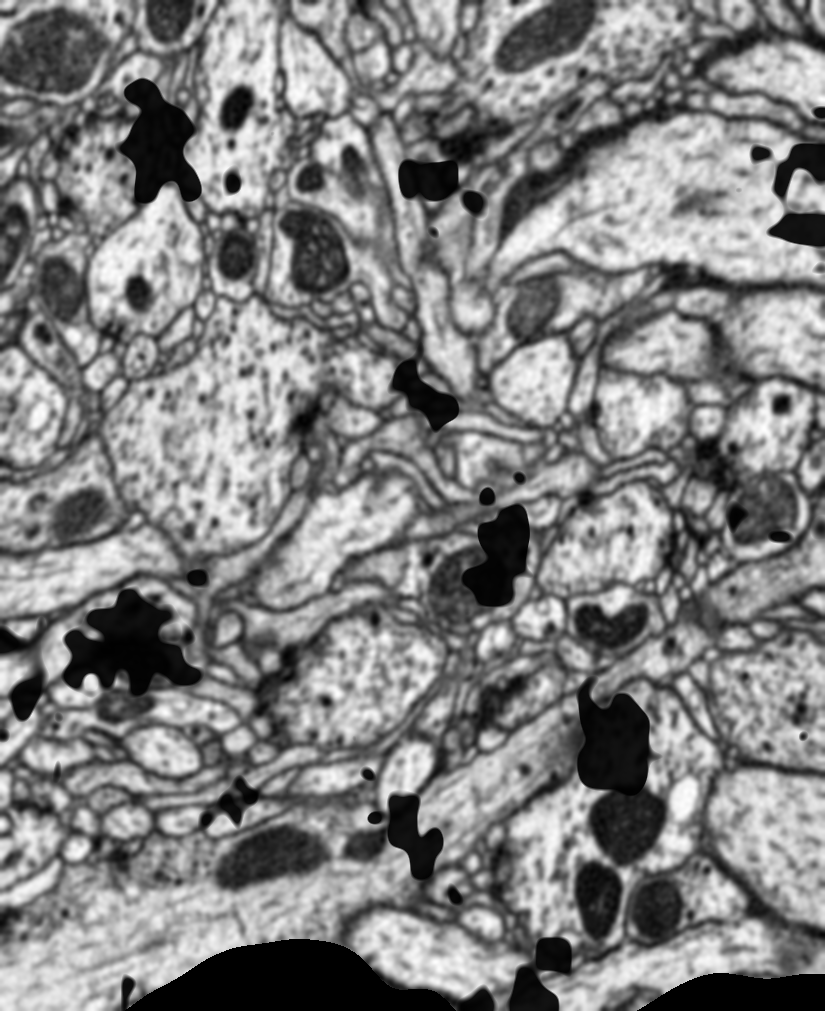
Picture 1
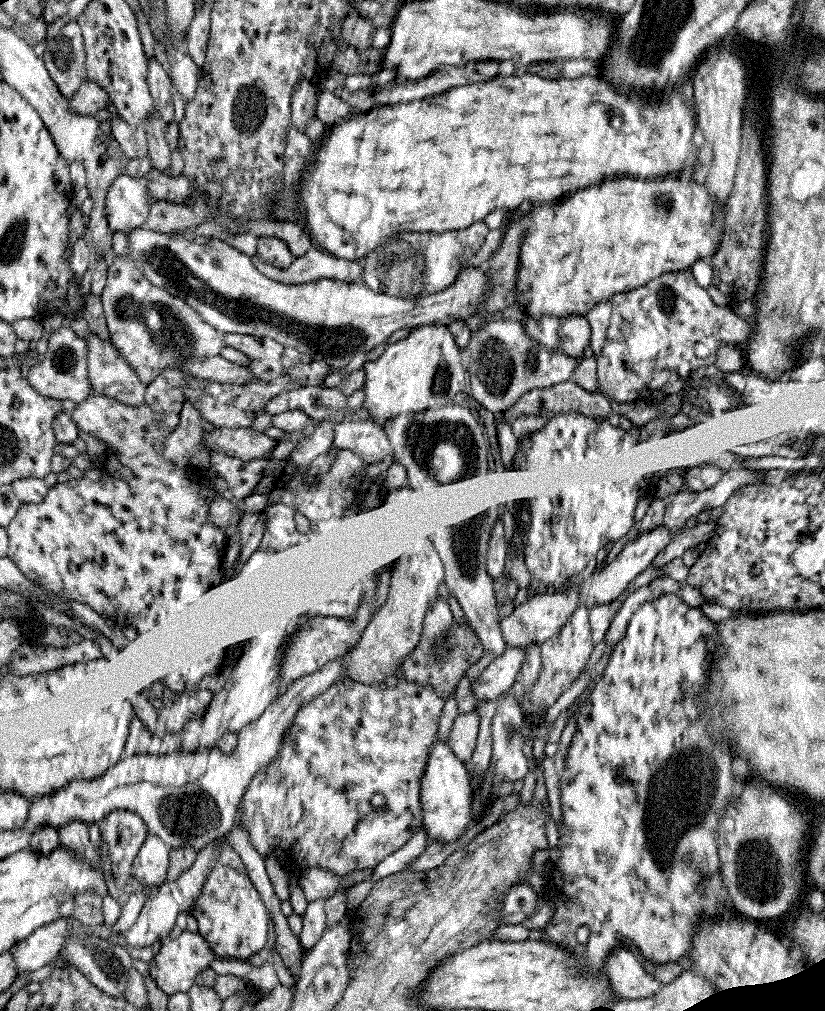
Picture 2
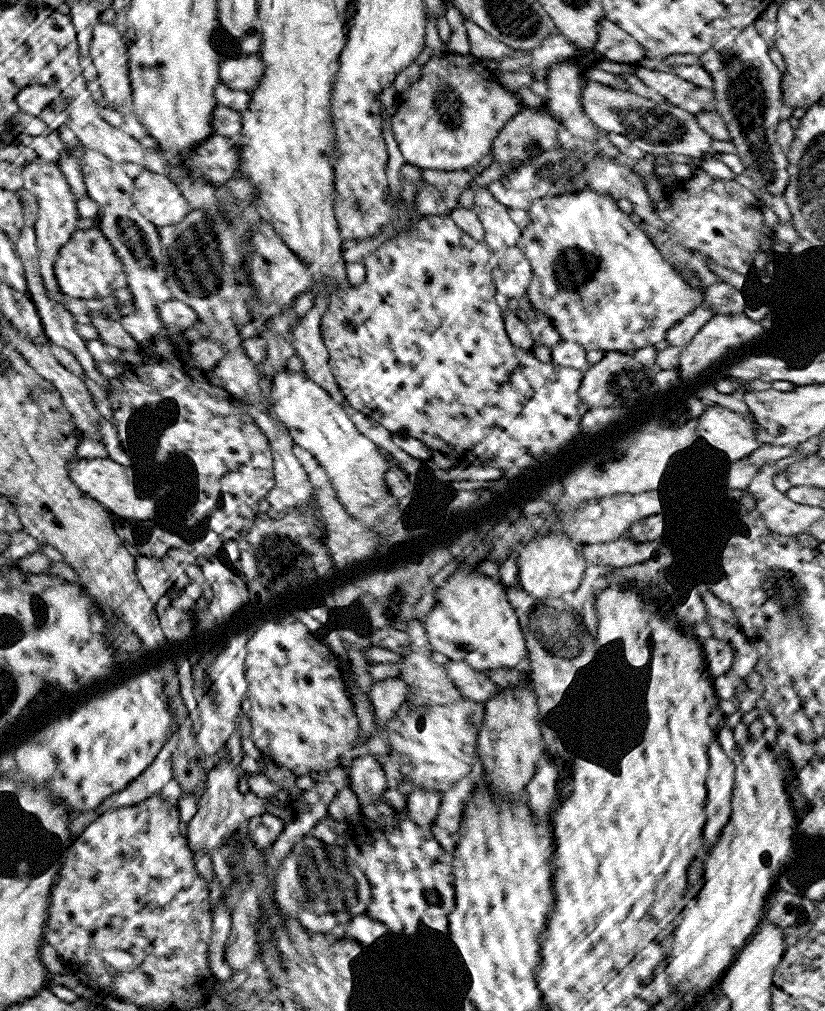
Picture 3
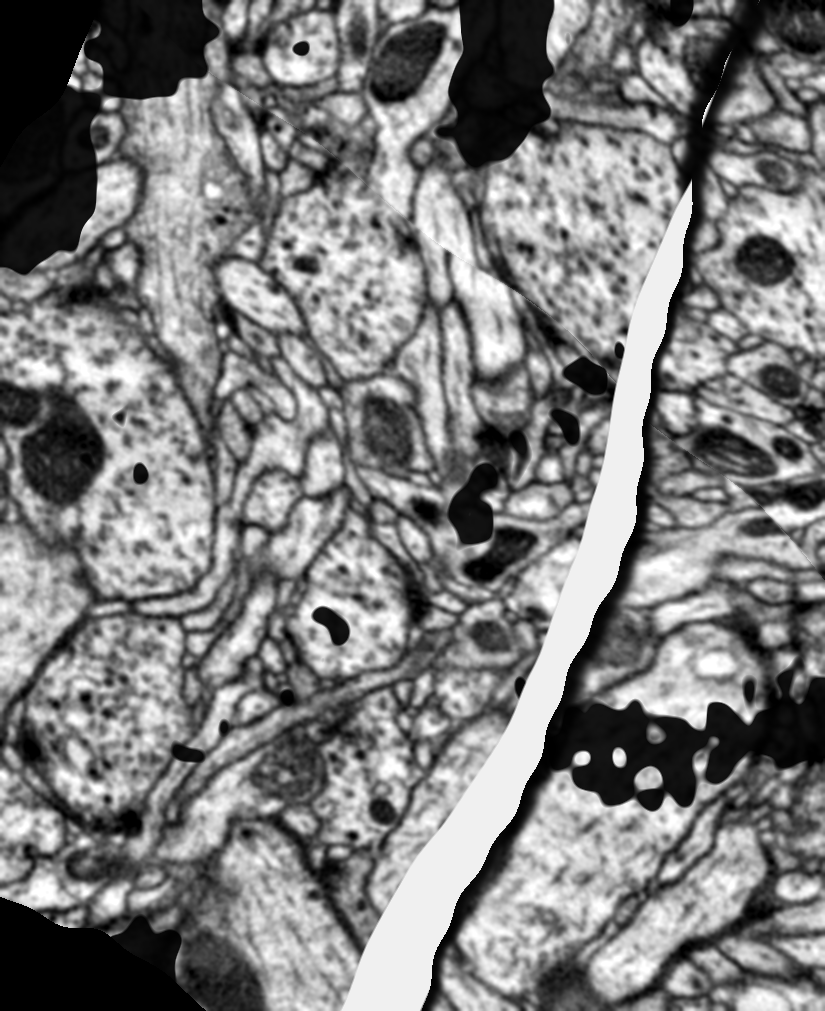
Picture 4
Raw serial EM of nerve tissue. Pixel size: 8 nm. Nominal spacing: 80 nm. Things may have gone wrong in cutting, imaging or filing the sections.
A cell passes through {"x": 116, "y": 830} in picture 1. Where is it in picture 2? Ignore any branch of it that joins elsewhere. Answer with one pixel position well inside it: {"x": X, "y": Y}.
{"x": 205, "y": 1004}

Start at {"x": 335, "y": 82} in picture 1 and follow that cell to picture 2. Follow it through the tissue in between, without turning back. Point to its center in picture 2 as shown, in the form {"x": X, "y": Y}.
{"x": 81, "y": 136}

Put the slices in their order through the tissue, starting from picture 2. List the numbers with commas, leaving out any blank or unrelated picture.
2, 4, 3, 1

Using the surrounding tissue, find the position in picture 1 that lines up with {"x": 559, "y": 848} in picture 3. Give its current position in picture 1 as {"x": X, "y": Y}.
{"x": 754, "y": 275}

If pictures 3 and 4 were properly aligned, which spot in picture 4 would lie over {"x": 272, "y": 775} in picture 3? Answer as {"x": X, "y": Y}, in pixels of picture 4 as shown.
{"x": 295, "y": 661}

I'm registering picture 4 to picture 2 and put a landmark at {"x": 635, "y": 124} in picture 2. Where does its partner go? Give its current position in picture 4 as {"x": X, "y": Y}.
{"x": 532, "y": 928}

